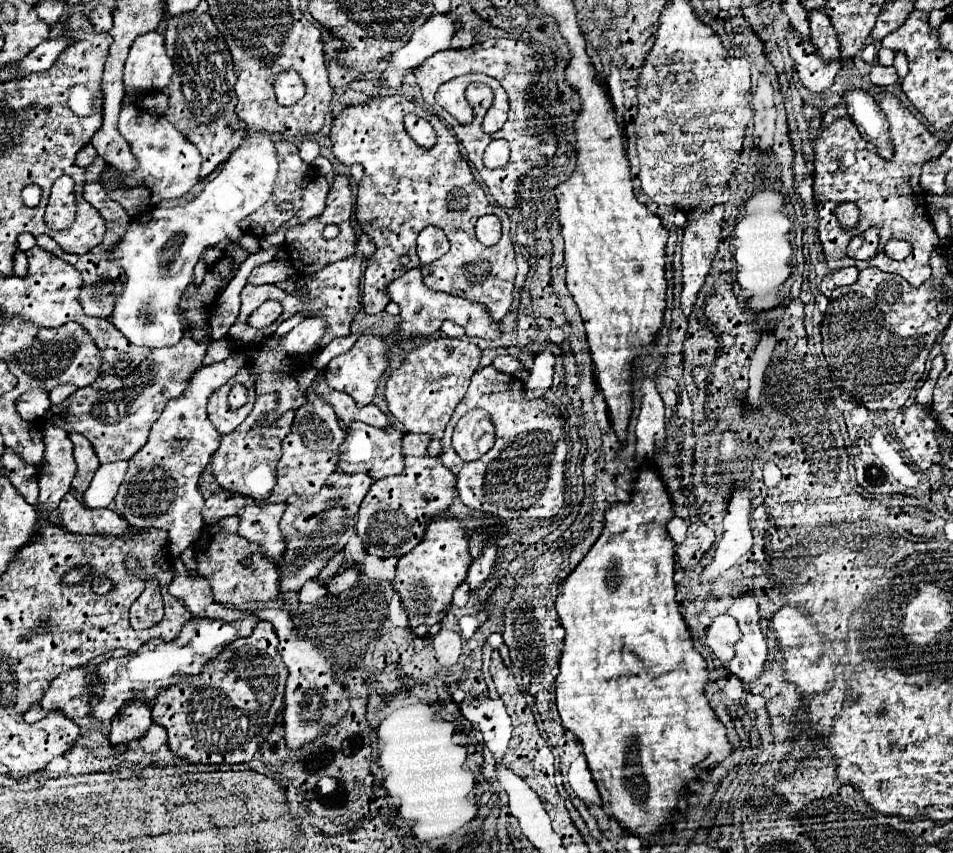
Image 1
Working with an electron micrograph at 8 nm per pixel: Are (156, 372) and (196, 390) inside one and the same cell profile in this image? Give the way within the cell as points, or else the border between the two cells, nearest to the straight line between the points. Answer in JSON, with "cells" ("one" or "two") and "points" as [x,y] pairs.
{"cells":"two","points":[[137,451],[147,444],[151,427],[163,412],[165,405],[171,399],[181,396],[195,371],[202,366]]}

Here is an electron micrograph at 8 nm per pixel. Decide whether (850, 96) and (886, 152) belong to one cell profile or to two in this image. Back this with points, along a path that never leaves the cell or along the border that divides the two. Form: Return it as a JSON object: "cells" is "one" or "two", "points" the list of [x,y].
{"cells":"one","points":[[882,138]]}

